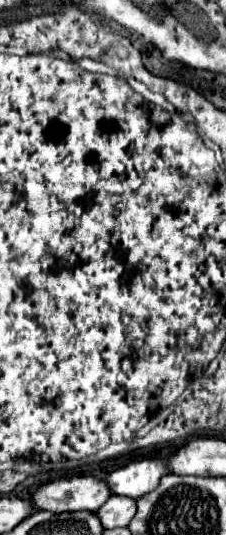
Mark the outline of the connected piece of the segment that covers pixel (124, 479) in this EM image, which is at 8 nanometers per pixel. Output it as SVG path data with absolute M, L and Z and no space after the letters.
M139 460L131 462L115 472L111 472L105 480L111 494L141 498L153 488L157 488L161 476L167 474L165 462L161 460Z

